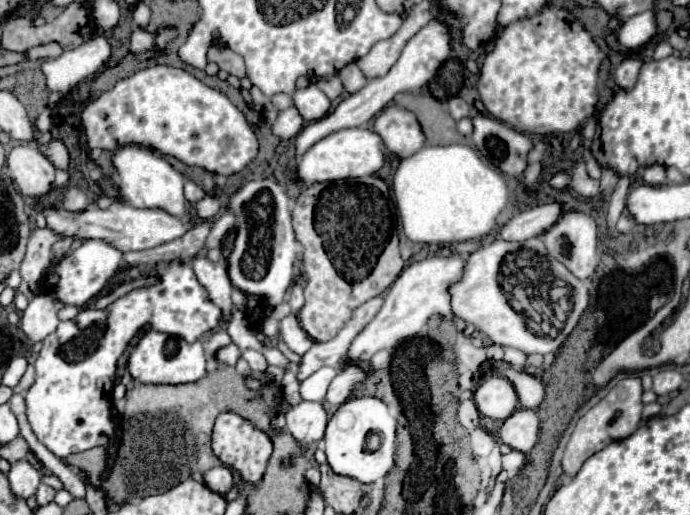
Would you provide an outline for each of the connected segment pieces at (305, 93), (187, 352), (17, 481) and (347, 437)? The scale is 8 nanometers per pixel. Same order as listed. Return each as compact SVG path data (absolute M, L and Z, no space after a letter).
M310 84L304 90L296 90L292 98L294 98L294 106L298 108L298 112L306 122L316 122L324 118L332 106L330 98L316 84Z
M148 330L130 352L126 368L134 380L144 384L186 384L206 376L206 356L200 340L188 344L184 338L168 336L158 330Z
M18 460L12 464L12 470L8 474L10 486L12 486L12 494L16 498L30 498L36 494L36 488L40 484L40 470L36 470L34 466L30 466L26 460Z
M352 398L344 402L326 426L326 458L330 468L354 478L362 484L372 484L384 478L394 468L396 456L396 420L388 412L388 406L378 398Z

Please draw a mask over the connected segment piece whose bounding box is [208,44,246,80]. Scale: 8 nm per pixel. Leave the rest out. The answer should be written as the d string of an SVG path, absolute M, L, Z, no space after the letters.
M210 46L208 48L208 60L216 62L220 66L220 70L226 70L228 74L236 76L236 78L246 78L246 66L244 66L244 60L240 54L232 52L230 48L226 46Z

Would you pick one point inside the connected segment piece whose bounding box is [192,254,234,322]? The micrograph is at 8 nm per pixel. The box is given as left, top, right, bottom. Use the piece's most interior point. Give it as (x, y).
(213, 276)

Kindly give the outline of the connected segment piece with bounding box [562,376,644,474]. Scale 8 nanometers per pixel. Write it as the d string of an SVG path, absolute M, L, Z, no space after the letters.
M638 376L632 378L622 378L610 392L608 396L604 396L594 408L590 408L576 424L572 438L566 446L564 458L562 458L562 468L566 474L576 474L576 470L580 470L580 466L596 452L602 450L608 442L616 440L616 438L624 438L624 434L632 434L632 430L636 430L636 426L640 424L642 418L642 382Z

